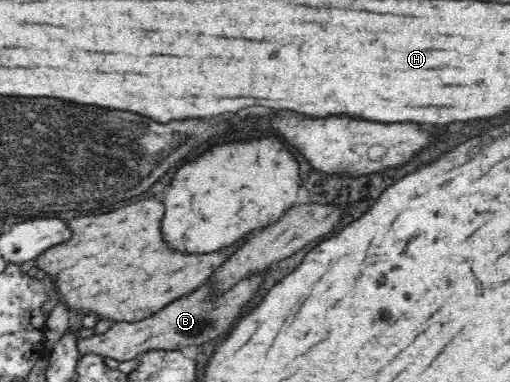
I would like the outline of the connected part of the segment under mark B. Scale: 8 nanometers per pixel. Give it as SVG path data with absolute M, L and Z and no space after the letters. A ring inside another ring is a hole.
M265 272L253 274L236 283L216 300L209 296L209 286L205 283L188 295L175 299L153 315L141 319L141 321L113 323L110 329L103 334L78 338L75 342L77 342L79 359L87 354L95 354L101 357L110 357L121 363L135 359L147 351L179 351L183 347L187 347L187 345L200 347L203 343L207 343L207 341L211 341L215 337L227 335L231 331L231 327L235 325L235 321L239 319L239 315L243 313L243 307L259 291L259 287L263 283L263 277L265 277Z

